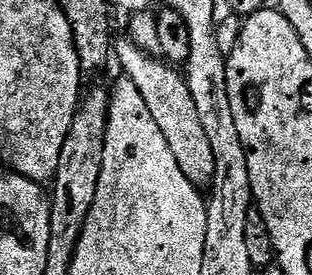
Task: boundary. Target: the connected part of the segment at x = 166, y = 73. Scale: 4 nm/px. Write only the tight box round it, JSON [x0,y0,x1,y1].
[113,37,215,188]

